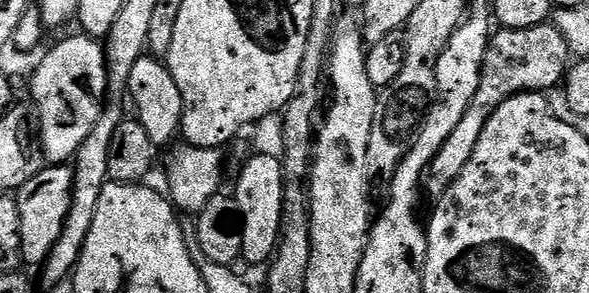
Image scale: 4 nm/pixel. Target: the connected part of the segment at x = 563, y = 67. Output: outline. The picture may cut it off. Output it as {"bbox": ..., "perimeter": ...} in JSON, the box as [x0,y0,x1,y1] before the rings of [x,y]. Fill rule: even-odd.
{"bbox":[423,22,571,198],"perimeter":[[[546,22],[530,28],[501,28],[494,31],[489,38],[487,54],[483,58],[483,70],[479,78],[479,90],[475,90],[475,98],[471,98],[471,106],[467,106],[467,114],[463,114],[463,122],[455,126],[451,138],[443,142],[439,154],[430,162],[423,181],[423,192],[426,197],[439,198],[463,174],[463,166],[475,154],[475,146],[479,142],[479,134],[483,134],[483,126],[495,114],[495,110],[507,98],[518,96],[520,92],[544,93],[545,88],[553,88],[562,83],[566,72],[571,67],[571,53],[568,42],[552,22]]]}

